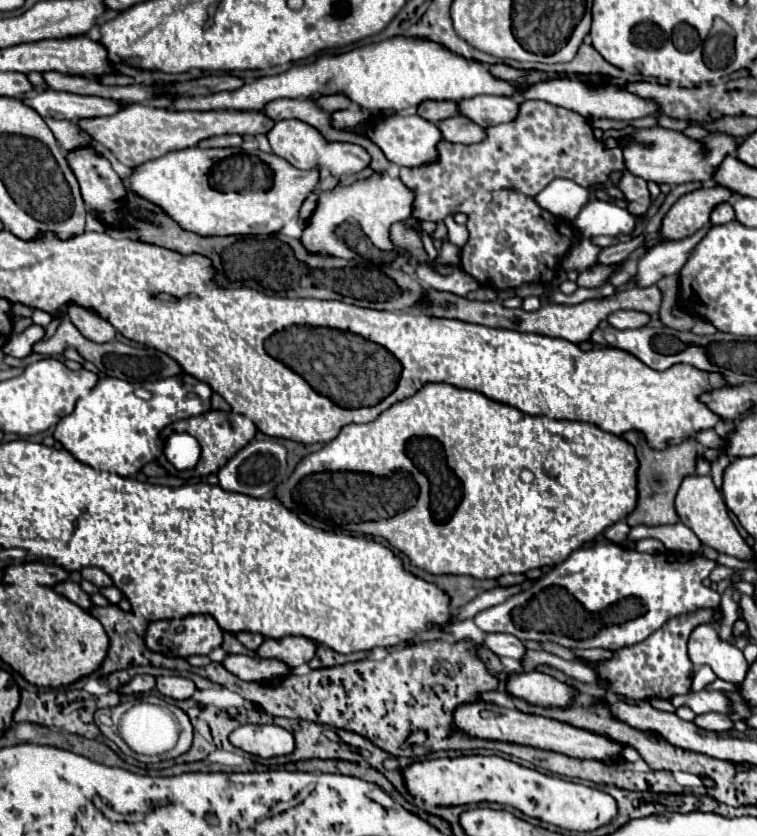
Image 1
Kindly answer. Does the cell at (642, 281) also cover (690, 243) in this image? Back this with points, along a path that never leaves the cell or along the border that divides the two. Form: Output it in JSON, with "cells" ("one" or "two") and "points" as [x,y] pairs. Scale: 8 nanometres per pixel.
{"cells":"one","points":[[655,260]]}

